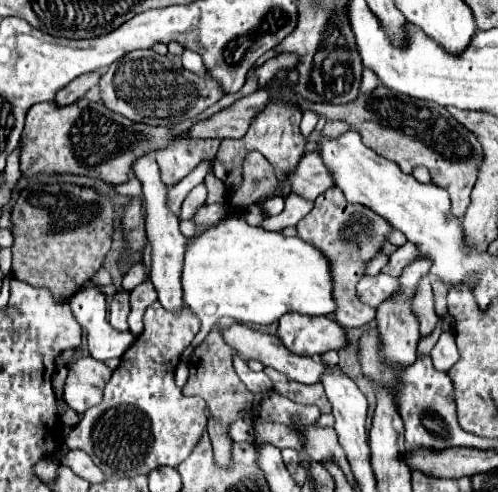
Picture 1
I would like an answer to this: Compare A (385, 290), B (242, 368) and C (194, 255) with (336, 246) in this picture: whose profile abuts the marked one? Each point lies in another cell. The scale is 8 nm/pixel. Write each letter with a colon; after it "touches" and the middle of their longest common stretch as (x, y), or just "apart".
A: touches (358, 296)
B: apart
C: touches (327, 265)

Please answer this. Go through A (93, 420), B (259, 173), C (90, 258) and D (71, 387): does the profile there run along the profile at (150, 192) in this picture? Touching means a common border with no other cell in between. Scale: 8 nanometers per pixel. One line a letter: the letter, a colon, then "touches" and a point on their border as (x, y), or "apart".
A: touches (168, 310)
B: apart
C: apart
D: apart

